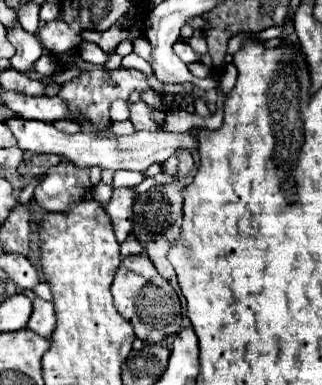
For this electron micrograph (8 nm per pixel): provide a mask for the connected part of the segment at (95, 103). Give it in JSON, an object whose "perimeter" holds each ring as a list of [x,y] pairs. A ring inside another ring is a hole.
{"perimeter":[[[80,57],[74,65],[78,65],[82,69],[82,75],[62,85],[60,97],[64,97],[64,101],[68,101],[68,109],[72,109],[72,113],[80,113],[80,117],[94,119],[94,121],[98,121],[98,125],[108,123],[108,107],[112,105],[114,99],[130,99],[132,91],[136,91],[138,95],[142,95],[144,91],[152,91],[148,85],[148,75],[144,75],[136,69],[116,69],[116,71],[108,73],[104,69],[104,65],[92,65],[92,63],[82,61]]]}

